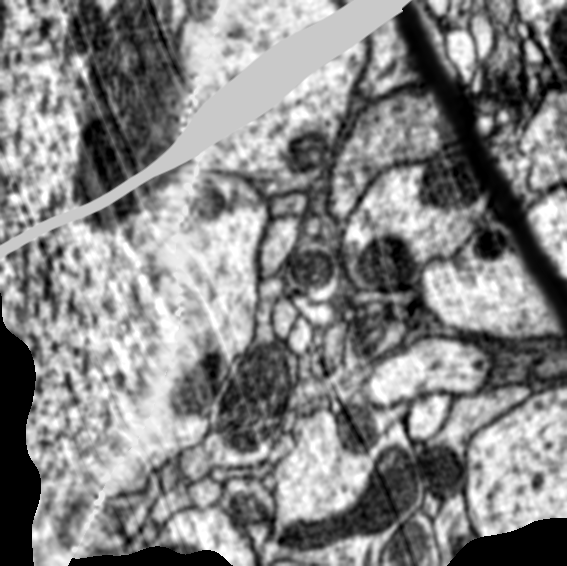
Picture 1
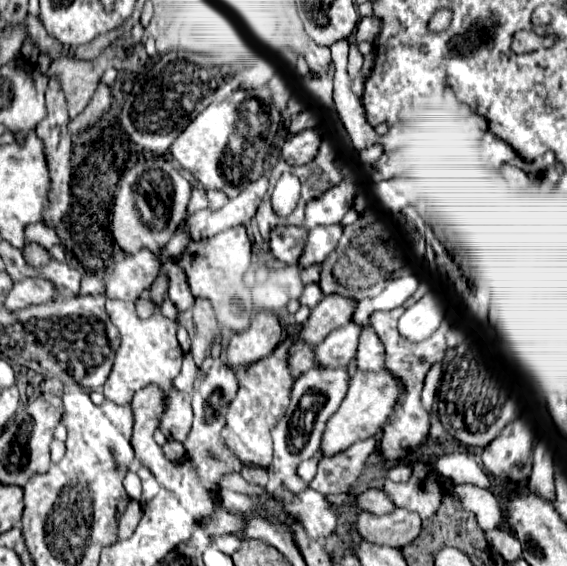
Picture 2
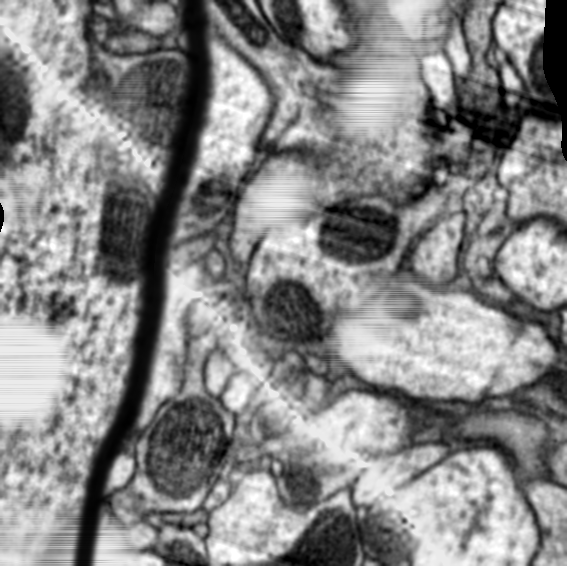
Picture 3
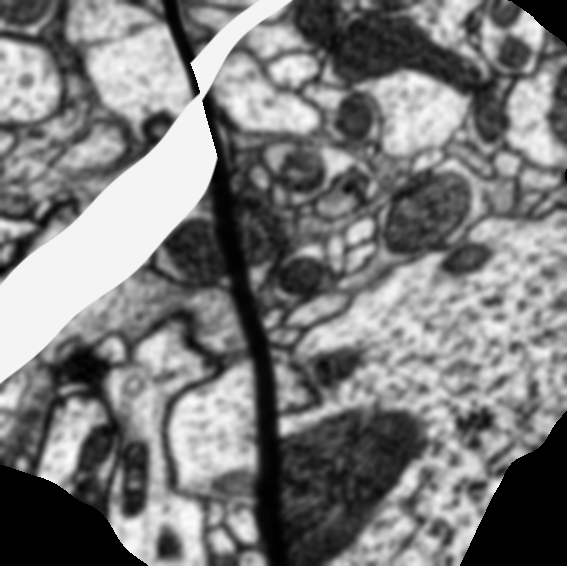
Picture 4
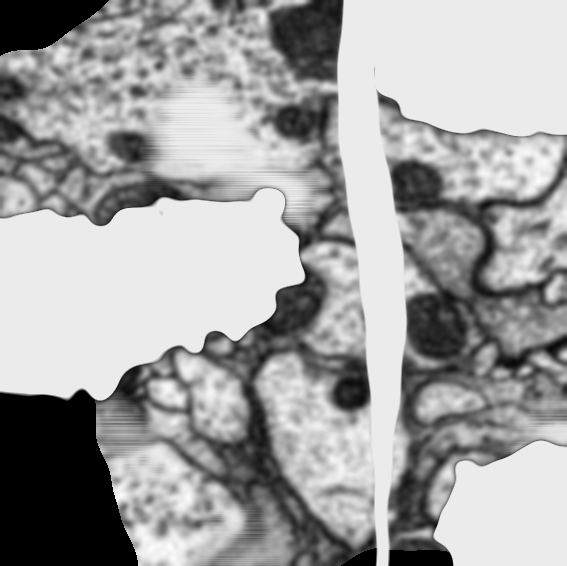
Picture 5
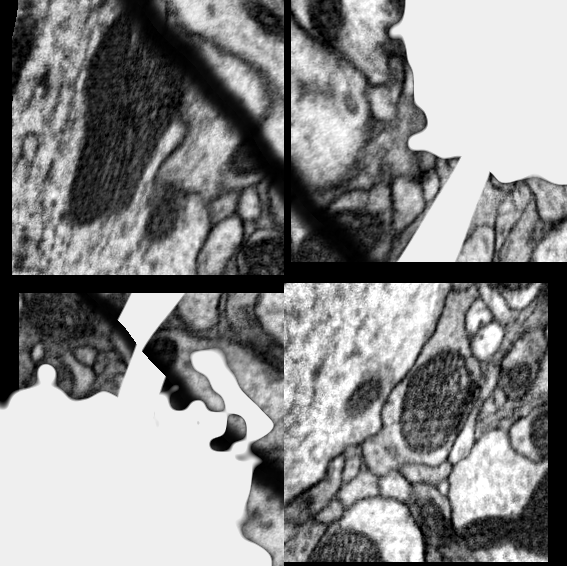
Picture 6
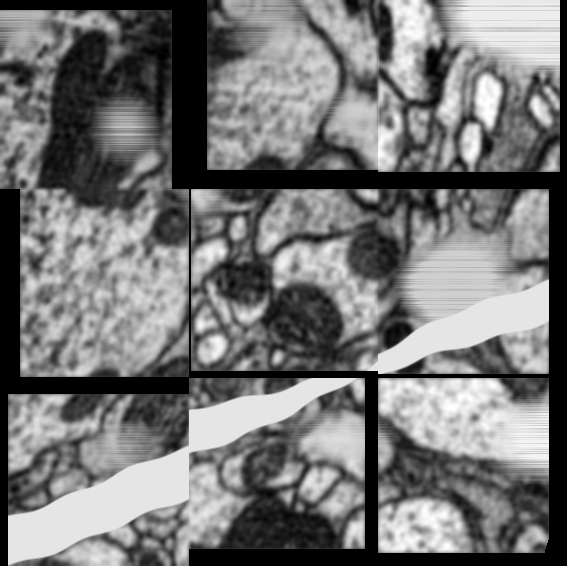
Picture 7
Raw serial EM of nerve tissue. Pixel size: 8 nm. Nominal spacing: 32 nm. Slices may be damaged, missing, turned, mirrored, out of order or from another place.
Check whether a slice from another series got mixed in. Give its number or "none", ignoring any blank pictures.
2

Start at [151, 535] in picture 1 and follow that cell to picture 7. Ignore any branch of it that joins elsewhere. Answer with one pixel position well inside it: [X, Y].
[41, 499]

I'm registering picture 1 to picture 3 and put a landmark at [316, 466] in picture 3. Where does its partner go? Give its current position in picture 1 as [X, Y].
[369, 399]

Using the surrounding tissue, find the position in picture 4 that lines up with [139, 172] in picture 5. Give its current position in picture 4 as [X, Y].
[454, 242]

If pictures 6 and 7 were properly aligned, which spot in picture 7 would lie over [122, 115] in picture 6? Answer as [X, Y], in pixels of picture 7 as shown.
[94, 122]

